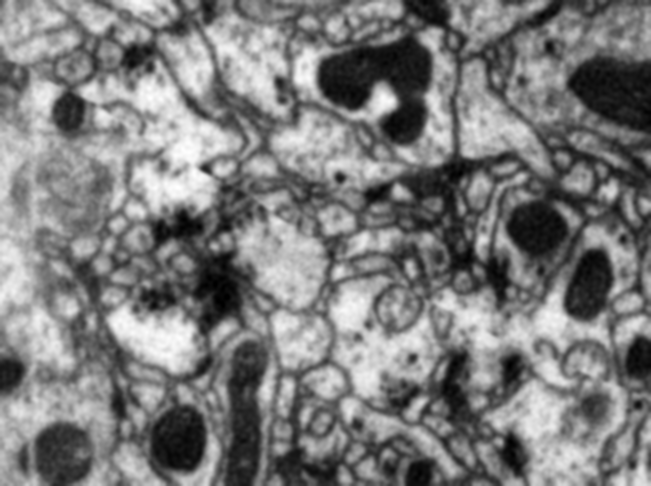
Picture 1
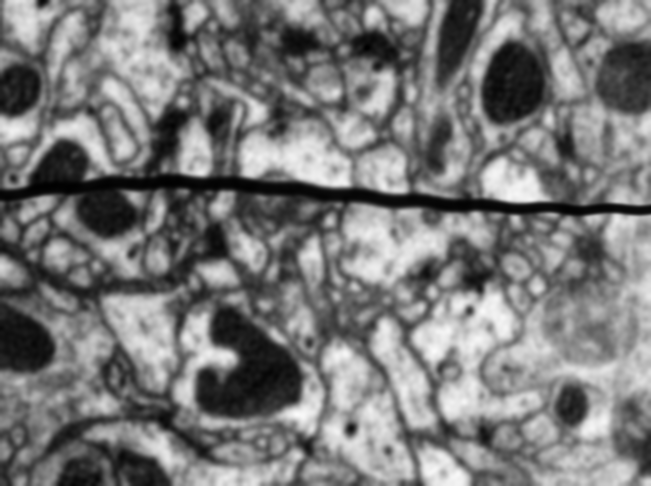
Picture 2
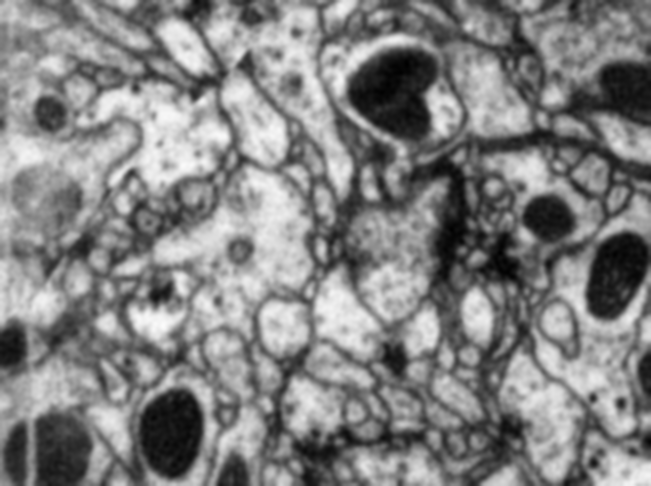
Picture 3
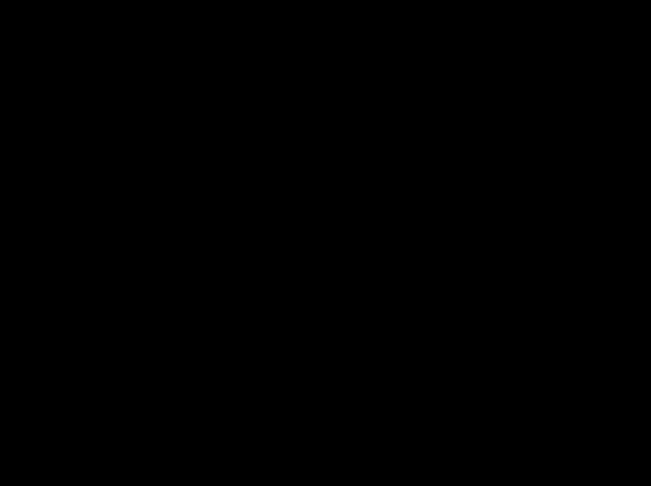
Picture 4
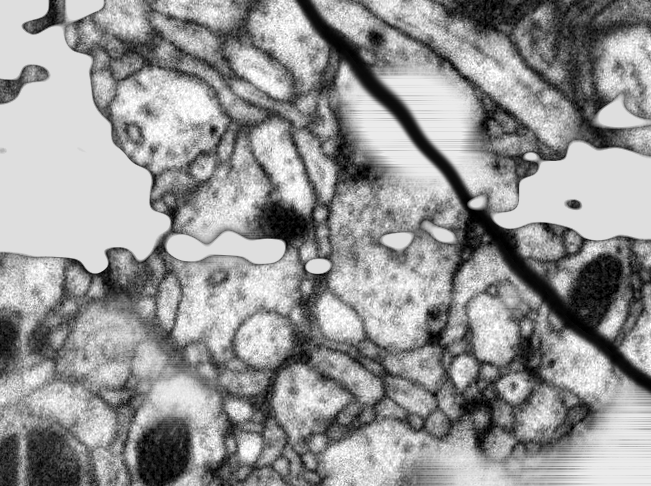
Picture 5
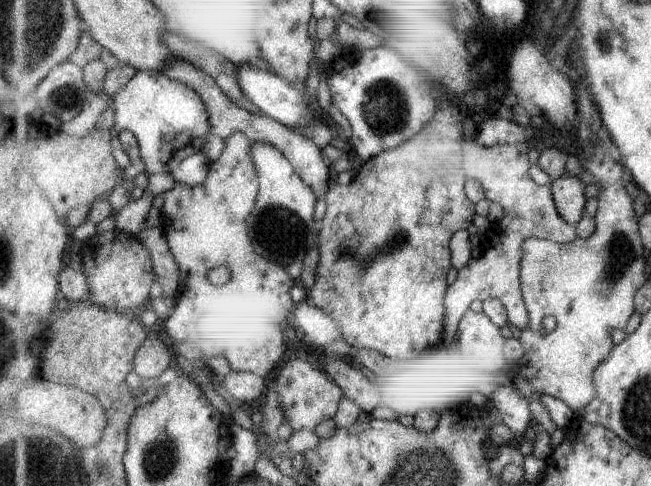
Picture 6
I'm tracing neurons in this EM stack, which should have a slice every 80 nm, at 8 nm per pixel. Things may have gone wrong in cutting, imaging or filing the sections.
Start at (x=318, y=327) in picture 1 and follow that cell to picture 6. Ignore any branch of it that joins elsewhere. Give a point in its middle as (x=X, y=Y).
(x=259, y=347)

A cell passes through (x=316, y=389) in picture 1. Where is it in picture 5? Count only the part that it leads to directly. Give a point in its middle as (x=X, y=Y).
(x=340, y=367)

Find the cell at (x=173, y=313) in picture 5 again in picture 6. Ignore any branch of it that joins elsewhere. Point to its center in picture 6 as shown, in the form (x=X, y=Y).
(x=167, y=270)

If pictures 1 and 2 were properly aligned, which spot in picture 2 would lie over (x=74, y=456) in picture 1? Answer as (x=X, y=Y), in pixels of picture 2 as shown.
(x=613, y=81)

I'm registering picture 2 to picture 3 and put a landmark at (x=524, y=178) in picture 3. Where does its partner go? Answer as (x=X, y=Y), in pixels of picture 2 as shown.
(x=132, y=260)

